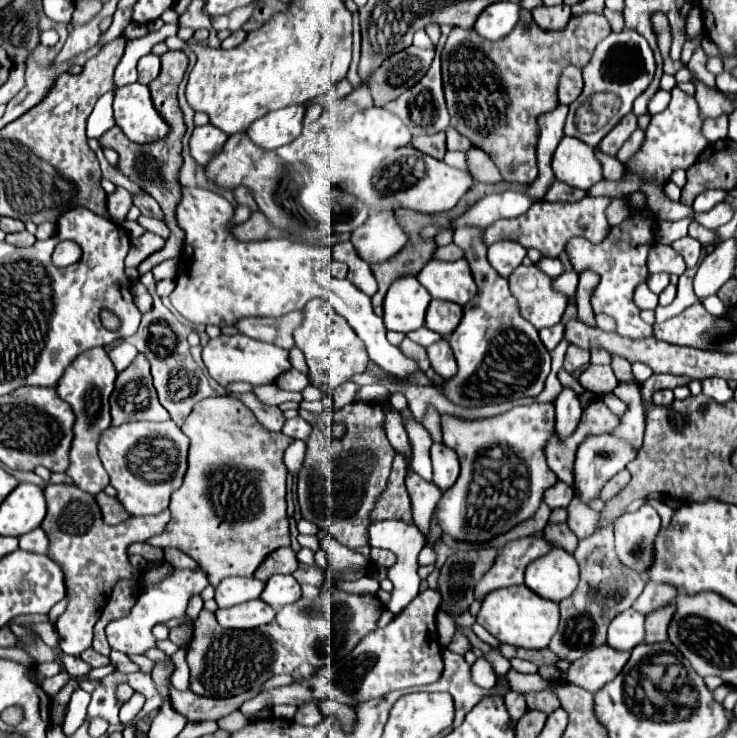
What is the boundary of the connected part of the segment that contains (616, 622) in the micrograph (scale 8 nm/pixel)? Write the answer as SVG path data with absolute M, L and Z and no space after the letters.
M635 609L623 611L609 625L607 645L615 649L631 651L635 645L643 643L643 639L645 639L645 615Z

